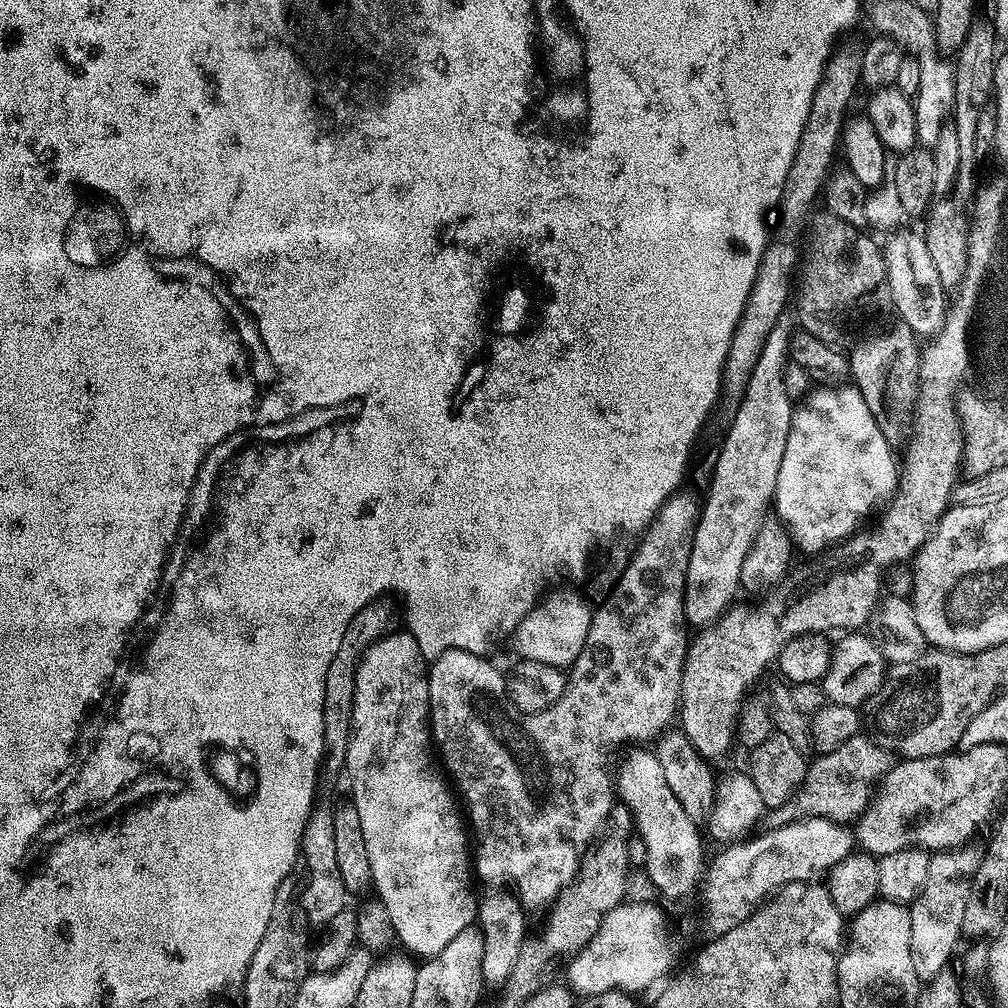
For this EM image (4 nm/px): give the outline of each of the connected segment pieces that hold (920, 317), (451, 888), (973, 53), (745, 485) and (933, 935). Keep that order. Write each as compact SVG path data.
M896 230L891 233L892 245L883 249L885 258L885 274L887 276L887 289L891 307L896 307L896 312L901 321L908 325L908 329L917 337L929 337L939 328L944 321L946 311L946 290L942 286L942 278L938 278L938 269L934 267L934 261L930 259L930 250L926 250L926 242L919 231L902 232Z
M397 630L369 646L360 659L360 665L354 678L354 718L352 719L352 736L348 740L348 758L346 761L346 776L352 779L350 802L358 810L358 818L362 818L362 835L366 837L366 854L370 857L372 888L379 900L385 904L390 918L393 919L396 940L400 944L401 942L404 943L409 949L404 948L416 958L433 958L439 955L442 950L446 949L446 946L450 945L450 942L454 942L454 938L458 937L462 930L475 925L478 920L478 896L472 893L474 864L470 859L470 832L466 827L461 805L458 803L441 765L439 763L436 763L437 765L432 764L432 756L434 760L434 741L430 731L428 669L429 665L420 649L419 639L407 630Z
M976 18L966 34L966 42L962 42L960 51L954 57L954 102L952 103L950 120L957 127L961 151L961 164L958 166L955 180L955 185L959 189L961 187L970 187L969 189L971 189L977 183L976 135L982 132L982 125L978 122L978 117L982 111L982 106L986 106L994 98L995 64L998 55L996 39L998 39L998 33L995 23L991 19Z
M784 318L770 330L770 338L766 338L762 354L748 375L744 399L735 405L736 417L716 458L708 502L702 506L688 567L684 609L689 625L715 623L737 599L736 591L742 588L742 562L746 562L754 538L769 519L776 498L778 466L782 466L782 454L786 454L786 438L790 438L794 411L794 400L788 397L788 384L784 381L784 367L790 364L793 331L793 325L788 325Z
M968 846L941 849L931 855L929 869L926 872L926 882L922 890L910 902L911 914L911 954L914 970L921 981L927 982L937 976L951 961L950 956L961 939L963 911L966 910L966 899L969 898L969 886L972 875L980 865L983 853L970 850Z

